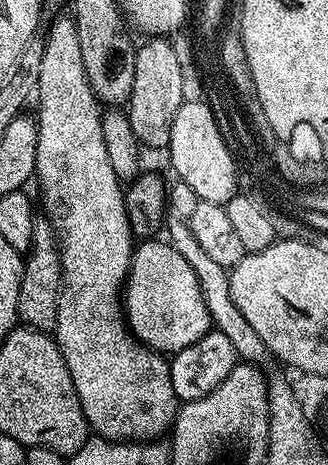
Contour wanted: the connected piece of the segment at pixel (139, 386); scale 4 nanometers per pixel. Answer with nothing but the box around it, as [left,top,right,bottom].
[35,16,179,443]

